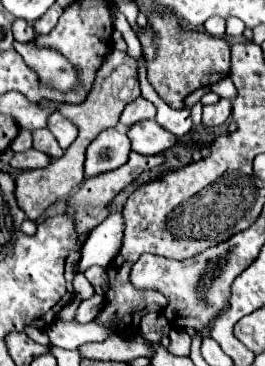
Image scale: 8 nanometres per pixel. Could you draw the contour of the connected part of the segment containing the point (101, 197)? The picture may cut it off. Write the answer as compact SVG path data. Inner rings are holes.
M131 152L129 154L129 160L117 168L117 170L111 170L111 172L105 172L101 176L93 176L93 178L87 178L75 192L73 196L69 198L69 212L73 212L77 216L77 228L81 228L81 244L83 240L87 238L89 230L93 230L95 226L99 226L107 216L109 216L109 210L107 206L111 204L113 196L123 190L129 182L133 182L143 170L149 170L149 168L155 168L159 164L165 162L165 154L153 154L153 156L141 156L137 152Z

